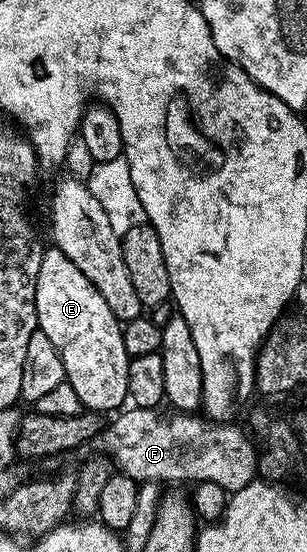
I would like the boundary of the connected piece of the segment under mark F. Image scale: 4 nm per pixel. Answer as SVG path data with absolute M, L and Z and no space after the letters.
M127 408L119 412L114 422L107 424L100 434L101 452L112 462L119 473L126 473L136 482L207 481L224 487L227 494L236 492L240 487L248 487L259 476L259 450L245 428L237 429L234 423L215 423L200 415L175 412L174 417L161 417L158 409Z

